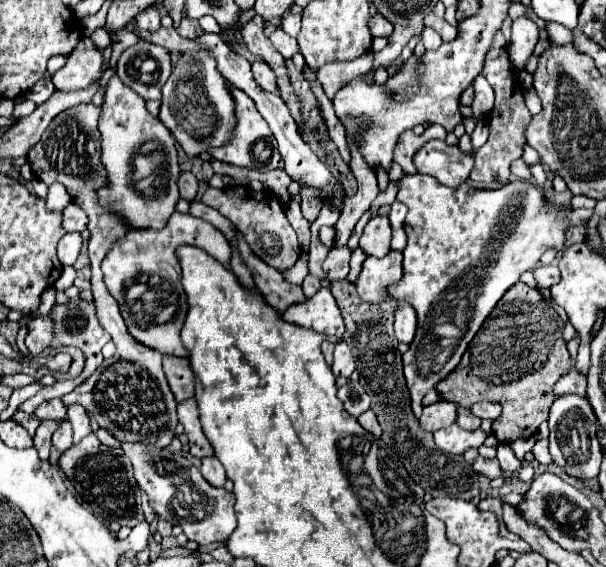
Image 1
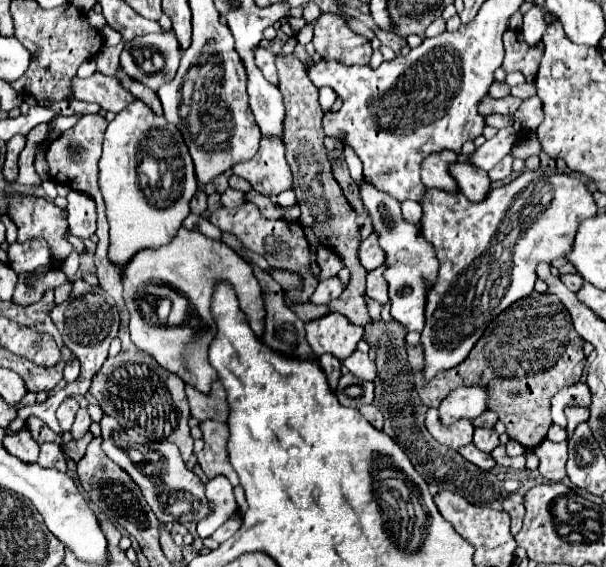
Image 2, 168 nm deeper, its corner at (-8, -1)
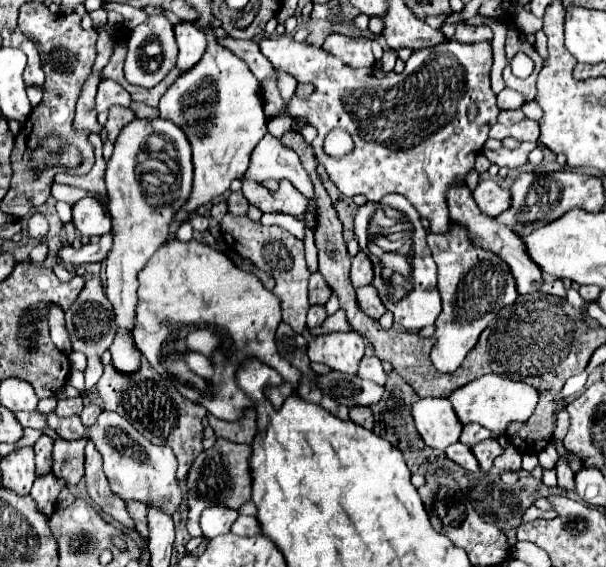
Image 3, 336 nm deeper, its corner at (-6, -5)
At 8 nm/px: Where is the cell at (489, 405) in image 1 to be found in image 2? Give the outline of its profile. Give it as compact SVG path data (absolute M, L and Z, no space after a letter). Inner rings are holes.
M487 410L485 414L481 414L479 418L473 420L473 426L475 428L493 428L497 422L497 414L493 410Z

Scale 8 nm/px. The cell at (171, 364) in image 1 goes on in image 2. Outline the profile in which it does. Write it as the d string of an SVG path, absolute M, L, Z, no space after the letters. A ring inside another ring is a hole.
M221 382L213 384L213 390L211 390L209 396L201 394L193 386L185 386L185 392L187 392L187 398L189 398L191 416L195 416L199 422L219 420L219 422L227 424L229 404L225 402L225 388L221 386Z

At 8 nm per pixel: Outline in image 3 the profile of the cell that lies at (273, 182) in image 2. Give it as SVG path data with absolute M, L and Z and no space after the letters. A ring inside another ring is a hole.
M243 178L243 194L249 200L249 204L255 204L261 212L285 212L291 216L301 216L305 214L307 208L307 198L291 186L291 182L281 180L279 190L271 192L259 182Z

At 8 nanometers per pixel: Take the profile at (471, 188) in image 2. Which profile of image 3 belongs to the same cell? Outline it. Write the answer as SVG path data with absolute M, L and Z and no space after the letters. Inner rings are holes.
M481 180L473 190L473 198L479 210L491 218L507 210L507 202L511 202L507 190L501 188L495 180Z

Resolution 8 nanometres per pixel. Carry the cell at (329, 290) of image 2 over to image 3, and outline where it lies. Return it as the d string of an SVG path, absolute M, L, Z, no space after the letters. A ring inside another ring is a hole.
M313 304L313 306L309 308L309 312L307 312L307 326L309 326L309 328L315 328L315 326L319 326L325 318L327 318L325 306Z

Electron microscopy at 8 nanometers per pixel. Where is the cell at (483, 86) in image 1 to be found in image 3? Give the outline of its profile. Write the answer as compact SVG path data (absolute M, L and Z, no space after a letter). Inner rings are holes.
M505 88L505 90L501 90L501 92L497 94L497 106L499 106L501 110L521 108L521 104L523 104L523 102L525 102L525 98L523 98L519 92L509 90L509 88Z

